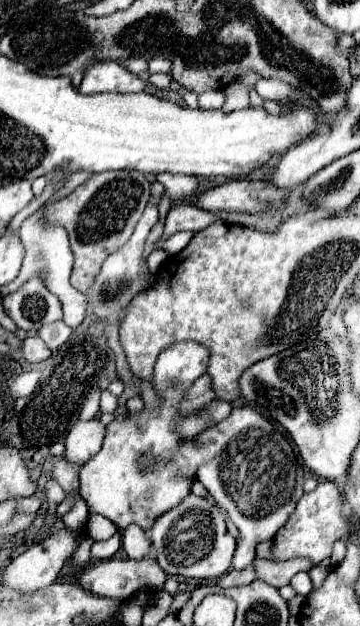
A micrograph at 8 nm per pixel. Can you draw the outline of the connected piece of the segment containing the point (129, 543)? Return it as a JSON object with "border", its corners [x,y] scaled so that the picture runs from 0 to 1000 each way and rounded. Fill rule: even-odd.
{"border":[[[361,839],[344,851],[339,851],[339,871],[356,883],[361,893],[400,893],[428,887],[428,874],[417,867],[417,858],[406,848],[394,848],[383,839]]]}

